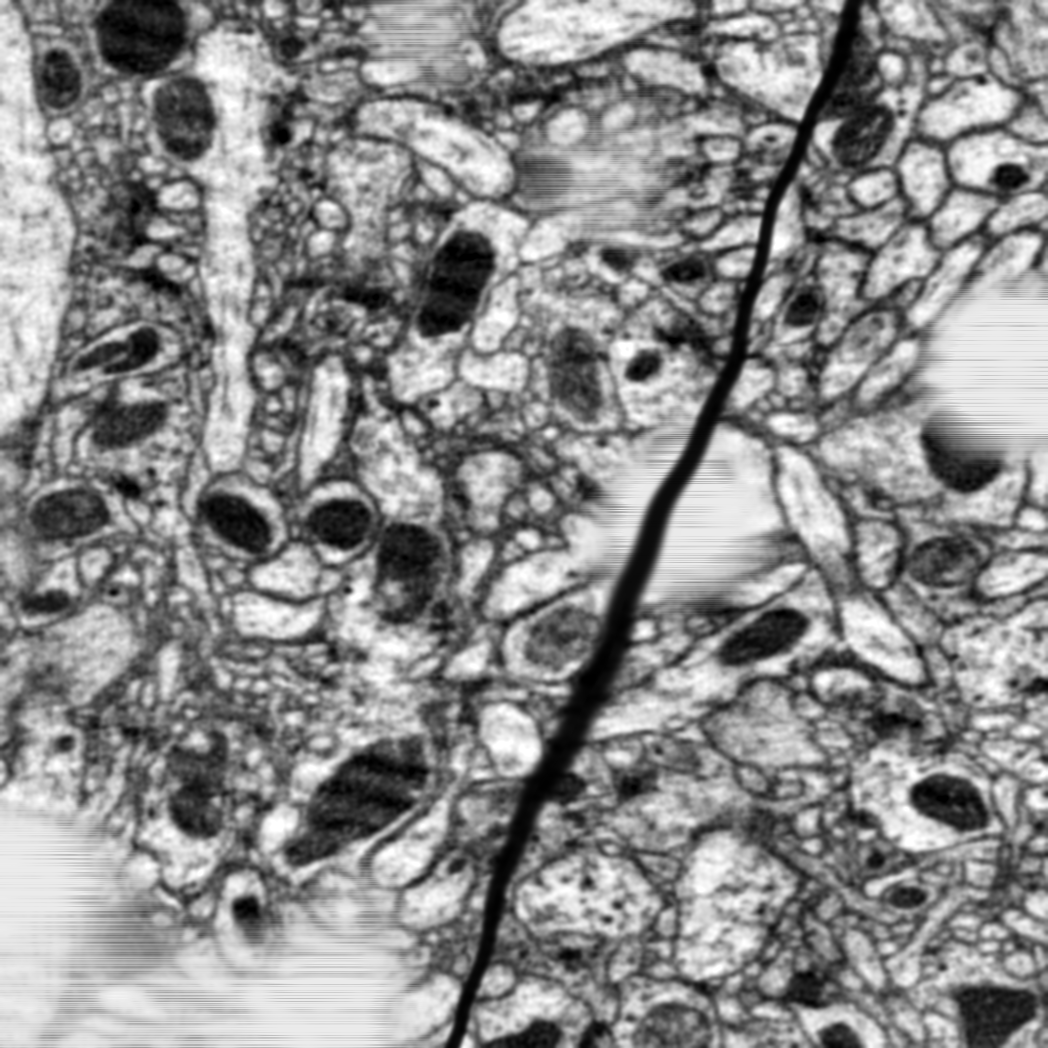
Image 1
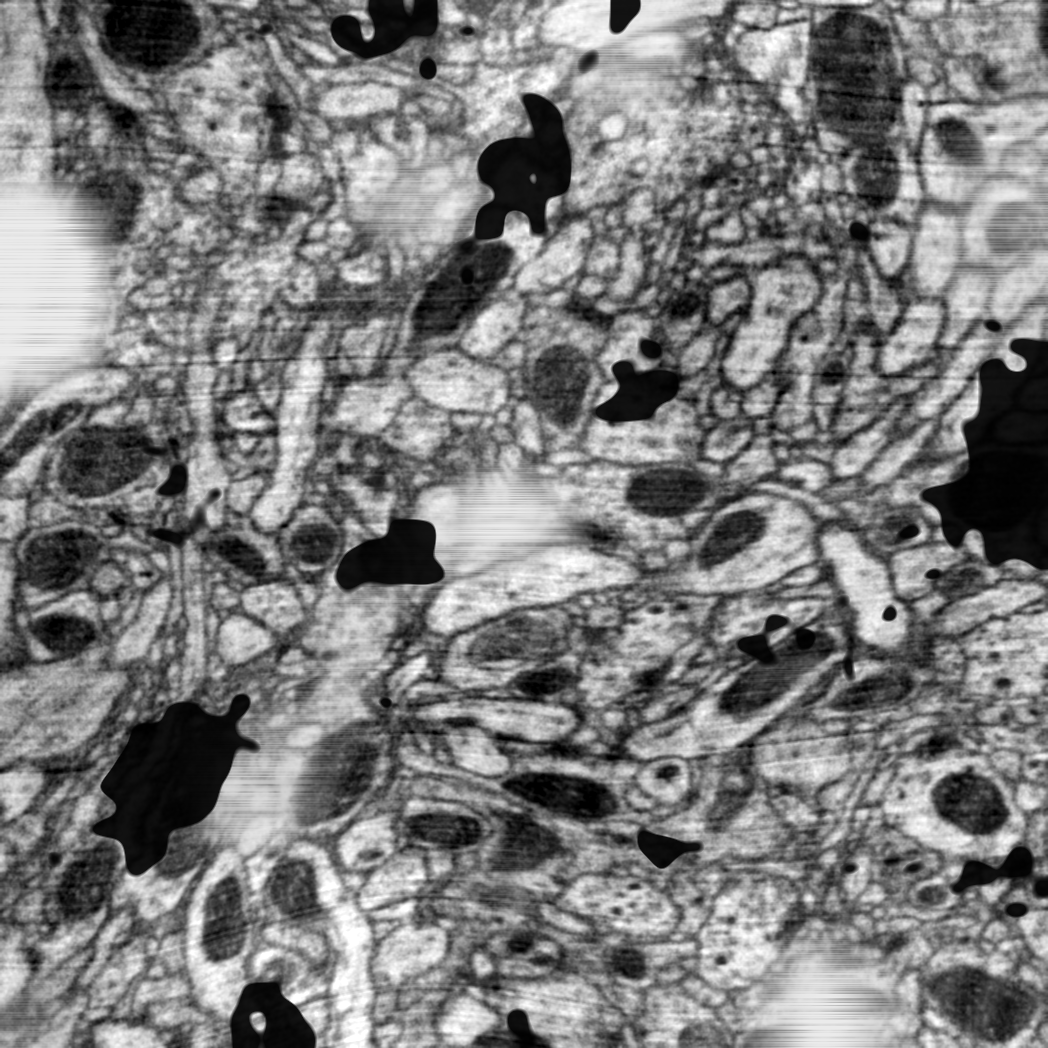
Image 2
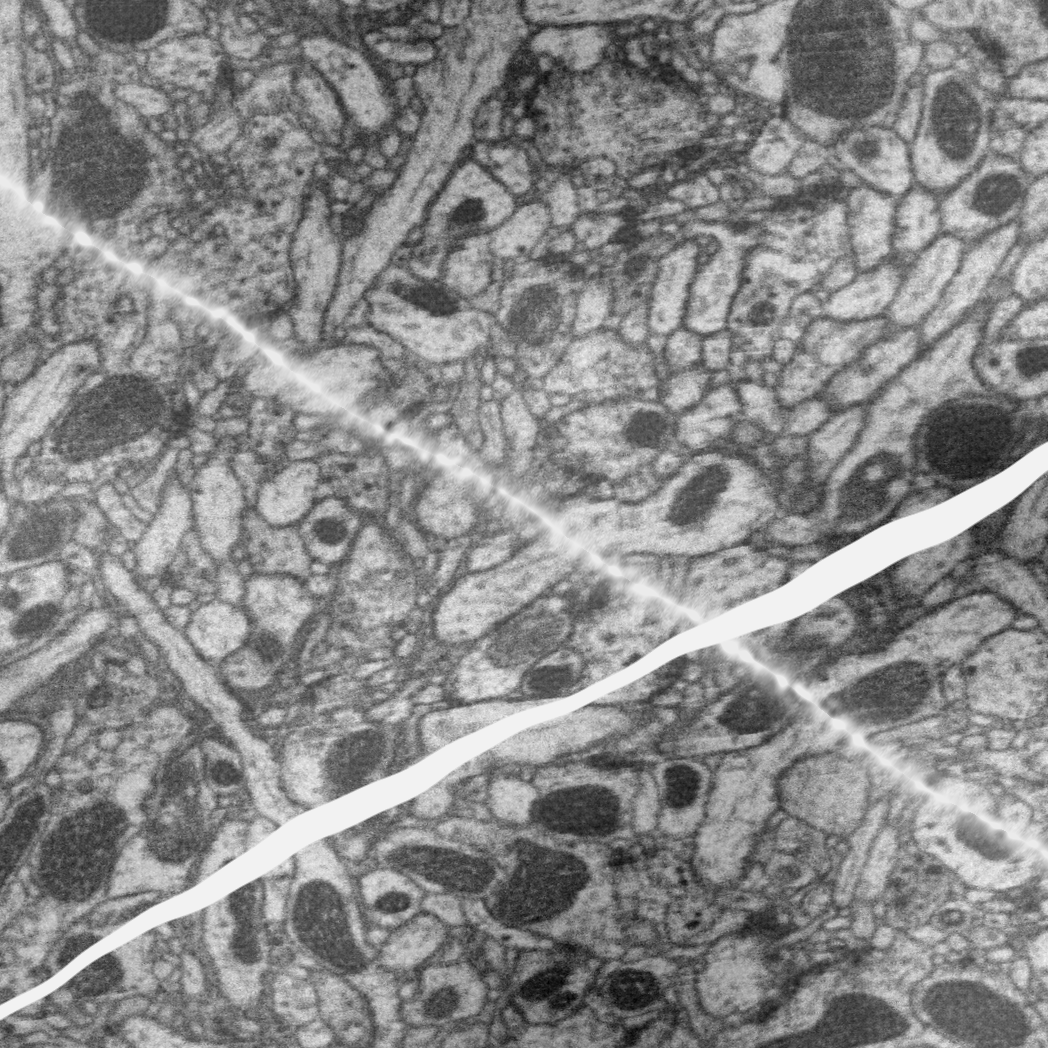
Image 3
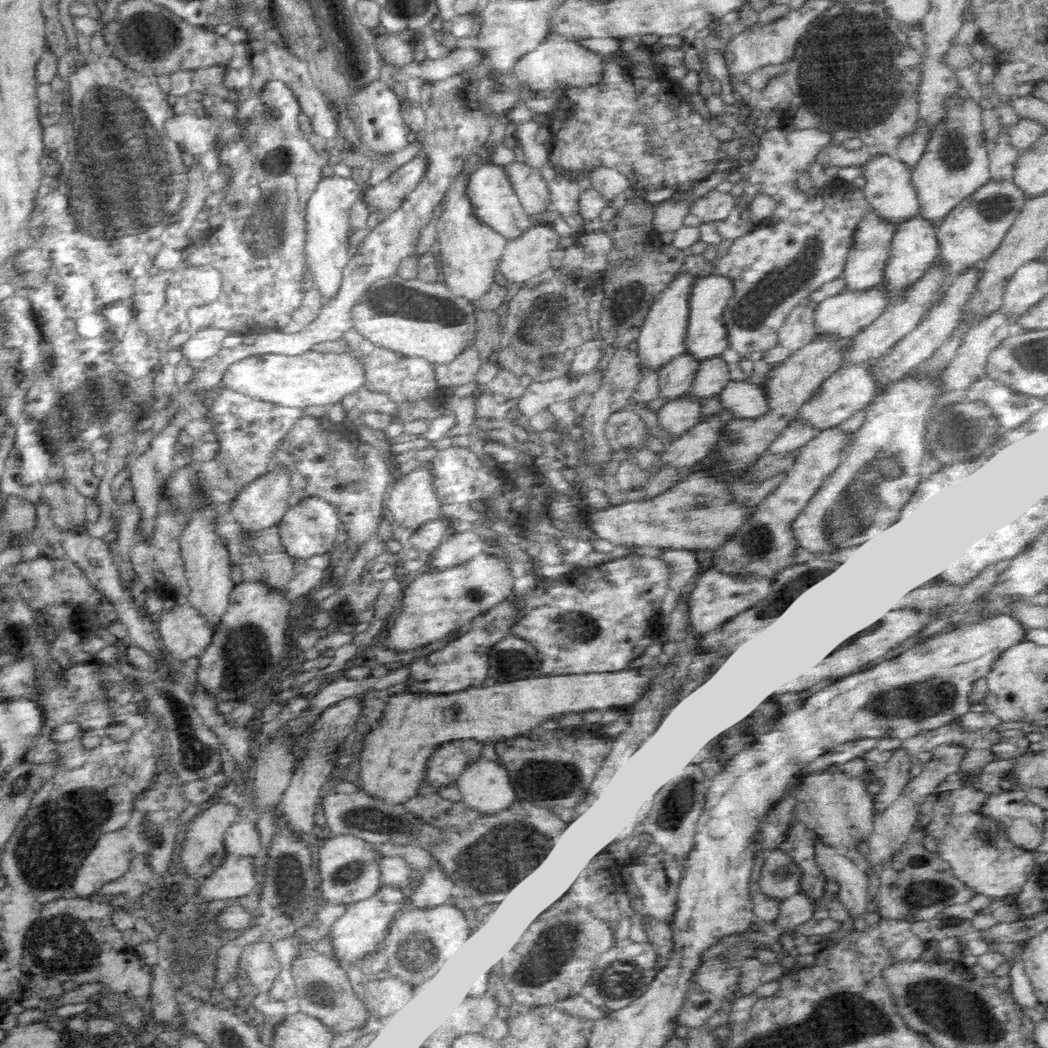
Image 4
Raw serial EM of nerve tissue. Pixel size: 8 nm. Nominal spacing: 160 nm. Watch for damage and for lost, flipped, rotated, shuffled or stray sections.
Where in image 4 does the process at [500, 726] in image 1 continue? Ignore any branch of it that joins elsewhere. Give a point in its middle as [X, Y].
[486, 788]

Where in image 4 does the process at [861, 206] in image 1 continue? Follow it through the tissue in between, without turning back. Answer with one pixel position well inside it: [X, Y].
[865, 268]

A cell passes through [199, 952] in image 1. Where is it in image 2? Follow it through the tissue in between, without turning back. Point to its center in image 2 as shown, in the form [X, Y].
[146, 993]

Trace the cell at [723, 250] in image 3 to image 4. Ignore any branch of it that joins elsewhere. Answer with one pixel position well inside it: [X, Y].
[707, 339]

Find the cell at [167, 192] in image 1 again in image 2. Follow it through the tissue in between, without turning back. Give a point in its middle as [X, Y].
[203, 187]

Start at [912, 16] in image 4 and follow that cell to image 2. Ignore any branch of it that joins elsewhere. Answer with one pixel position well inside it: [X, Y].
[931, 2]

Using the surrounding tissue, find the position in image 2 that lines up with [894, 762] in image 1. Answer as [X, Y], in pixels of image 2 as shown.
[910, 756]

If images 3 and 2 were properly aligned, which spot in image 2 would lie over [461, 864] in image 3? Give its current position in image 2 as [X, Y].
[431, 823]

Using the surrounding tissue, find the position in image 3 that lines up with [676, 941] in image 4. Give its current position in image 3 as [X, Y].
[684, 950]

